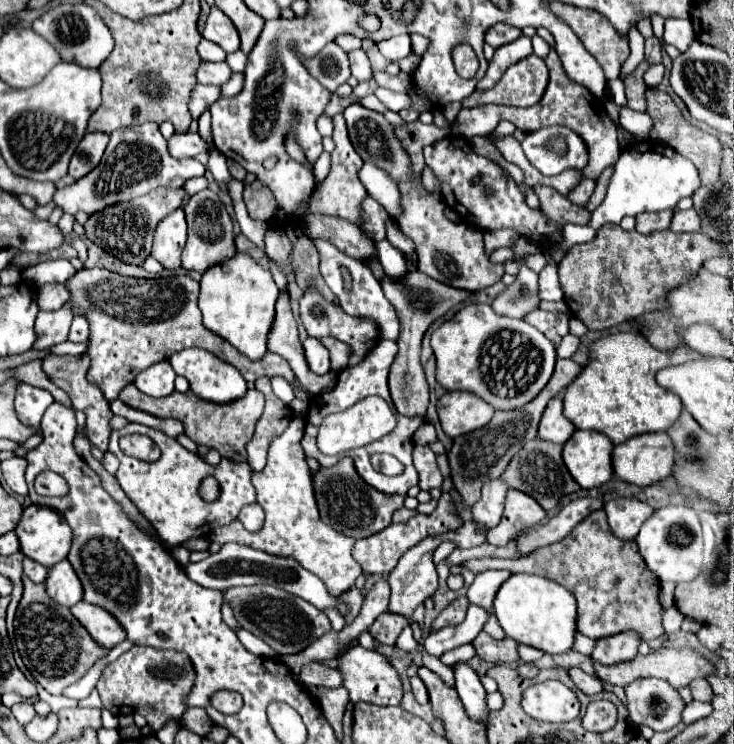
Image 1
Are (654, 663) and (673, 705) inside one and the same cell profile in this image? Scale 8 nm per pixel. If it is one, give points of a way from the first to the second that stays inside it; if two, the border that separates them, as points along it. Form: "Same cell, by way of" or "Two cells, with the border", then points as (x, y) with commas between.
Two cells, with the border (624, 687), (627, 684), (630, 684), (631, 682), (638, 680), (639, 678), (660, 678), (666, 680), (669, 684), (671, 684), (673, 688), (678, 689)

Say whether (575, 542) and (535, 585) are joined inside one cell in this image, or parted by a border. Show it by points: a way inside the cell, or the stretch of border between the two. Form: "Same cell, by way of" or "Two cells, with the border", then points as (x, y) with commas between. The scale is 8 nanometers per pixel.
Two cells, with the border (512, 574), (529, 573), (544, 576), (554, 580), (573, 594), (577, 605), (576, 627), (578, 631)

